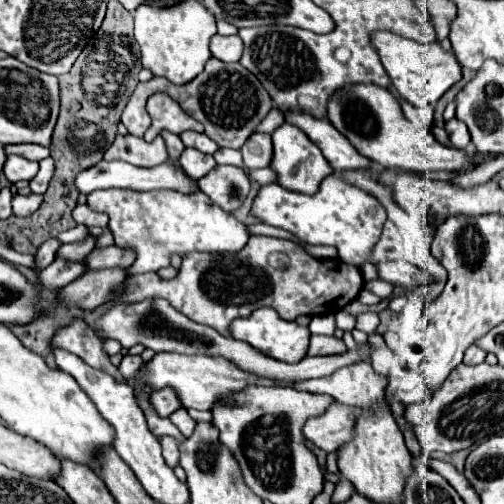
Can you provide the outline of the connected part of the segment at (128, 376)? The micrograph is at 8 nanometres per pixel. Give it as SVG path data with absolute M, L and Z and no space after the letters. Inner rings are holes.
M124 356L124 360L118 366L118 370L120 370L124 380L136 380L140 376L140 366L142 366L140 356Z

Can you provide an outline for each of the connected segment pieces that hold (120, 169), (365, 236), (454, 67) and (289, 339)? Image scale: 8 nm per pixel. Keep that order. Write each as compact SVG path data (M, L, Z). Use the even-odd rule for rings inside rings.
M112 160L112 162L98 162L96 166L92 166L90 170L84 170L78 174L76 178L76 186L82 194L90 194L94 190L102 190L102 188L130 188L130 190L176 190L180 194L192 194L198 190L198 182L188 178L180 166L172 160L164 162L162 166L154 166L150 170L142 170L138 166L130 166L128 162L120 162L120 160Z
M340 170L330 174L322 182L320 192L312 196L290 194L290 190L282 190L280 186L266 184L262 186L262 190L254 200L252 214L270 226L290 230L306 244L336 246L340 260L354 262L356 266L368 262L370 250L376 246L380 238L380 228L386 222L386 210L378 202L378 198L346 182Z
M374 32L370 36L370 44L378 52L380 62L390 76L398 96L412 106L434 106L442 98L442 94L462 78L460 64L454 54L444 52L436 42L426 46L392 32Z
M260 308L260 310L254 310L246 318L236 318L230 324L230 336L236 338L236 340L242 340L242 342L248 342L252 348L264 352L266 356L270 356L274 360L294 364L294 362L300 362L306 356L310 330L306 326L298 326L296 322L282 320L278 316L278 312L272 310L272 308Z

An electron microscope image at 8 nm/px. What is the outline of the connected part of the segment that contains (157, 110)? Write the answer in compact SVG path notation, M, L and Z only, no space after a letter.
M154 94L154 98L148 100L148 114L152 118L152 126L146 130L144 140L152 142L156 136L160 136L162 130L168 130L172 134L182 134L186 130L204 132L204 126L188 116L172 98L164 94Z

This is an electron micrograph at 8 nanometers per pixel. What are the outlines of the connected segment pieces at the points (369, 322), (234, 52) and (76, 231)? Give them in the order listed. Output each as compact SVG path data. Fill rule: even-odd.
M362 312L362 314L356 314L356 328L366 332L366 334L372 334L378 326L378 314L376 312Z
M212 36L210 54L222 62L238 62L242 56L242 40L238 36Z
M77 225L76 227L61 232L58 235L58 239L61 240L62 243L72 243L72 242L78 242L80 240L83 240L84 238L87 238L90 235L88 232L88 229L84 225Z

